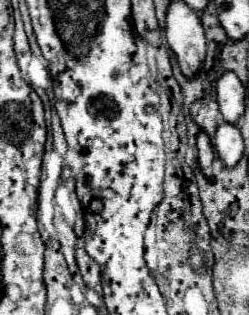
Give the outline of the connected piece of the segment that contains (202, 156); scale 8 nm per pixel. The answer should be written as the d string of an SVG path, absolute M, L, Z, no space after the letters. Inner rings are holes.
M199 133L197 135L197 149L199 149L199 169L201 169L201 173L209 179L209 181L213 181L213 159L215 159L215 153L213 153L213 147L211 147L211 143L209 143L209 137L207 137L207 133Z

